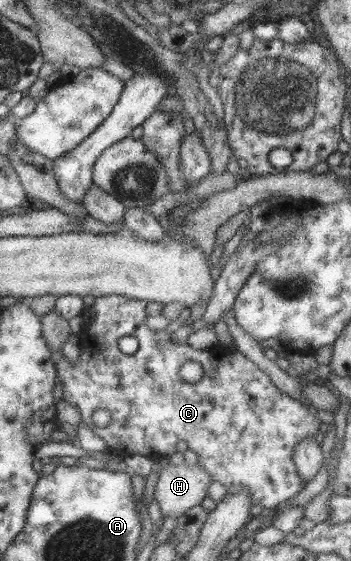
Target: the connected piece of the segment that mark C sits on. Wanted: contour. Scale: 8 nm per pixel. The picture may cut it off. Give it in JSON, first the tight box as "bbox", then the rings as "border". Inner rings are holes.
{"bbox":[56,295,320,511],"border":[[[104,295],[88,302],[93,306],[93,322],[83,322],[81,327],[79,362],[72,365],[62,356],[56,364],[57,379],[63,387],[62,400],[77,408],[82,423],[103,439],[111,452],[121,456],[139,453],[148,458],[160,458],[175,452],[177,441],[185,441],[186,449],[197,454],[199,466],[207,471],[211,481],[224,485],[227,494],[243,489],[249,492],[254,511],[285,505],[285,501],[304,489],[307,481],[299,477],[291,454],[297,441],[314,436],[319,431],[320,423],[307,407],[280,392],[266,373],[235,349],[229,351],[226,347],[217,347],[197,350],[185,342],[174,342],[172,333],[163,328],[149,330],[145,325],[147,313],[143,300]],[[125,335],[133,335],[138,341],[138,348],[131,355],[123,354],[117,348],[117,339]],[[185,361],[201,365],[201,380],[187,383],[179,377],[179,367]],[[98,409],[111,414],[111,421],[104,427],[97,427],[91,422],[92,413]]]}

